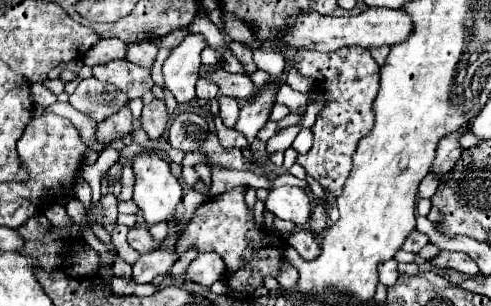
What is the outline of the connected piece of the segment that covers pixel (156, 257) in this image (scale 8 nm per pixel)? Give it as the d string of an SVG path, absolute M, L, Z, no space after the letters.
M178 216L178 218L172 222L170 232L168 232L170 236L166 236L166 238L168 238L166 246L164 246L164 248L158 248L158 250L154 250L154 252L150 252L150 254L142 254L140 260L134 264L134 282L138 282L138 284L148 284L148 282L152 282L158 274L168 274L168 272L170 272L170 268L172 268L174 262L178 260L176 244L178 244L178 240L180 240L180 236L182 236L182 228L180 228L180 224L178 224L180 218L182 218L182 216Z

